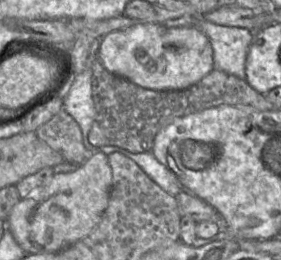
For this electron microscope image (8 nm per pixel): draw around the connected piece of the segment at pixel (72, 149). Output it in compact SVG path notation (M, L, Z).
M64 109L41 125L35 134L71 164L81 165L93 155L83 144L80 126Z

